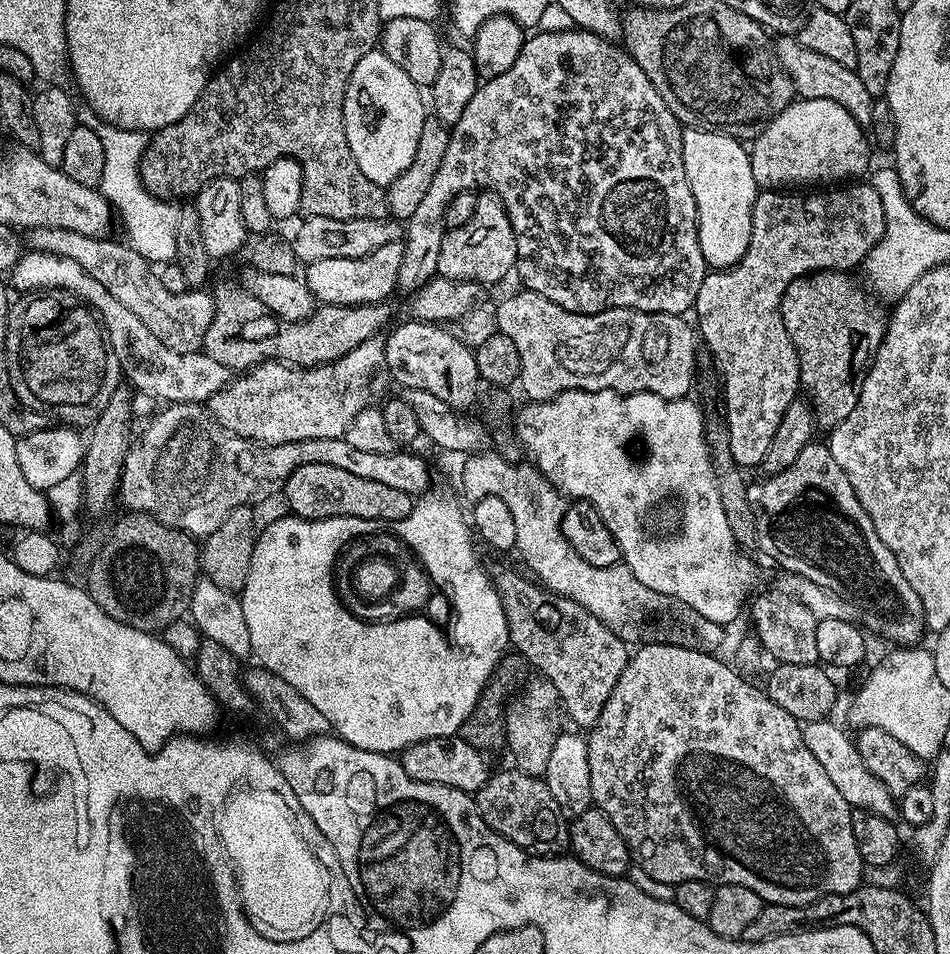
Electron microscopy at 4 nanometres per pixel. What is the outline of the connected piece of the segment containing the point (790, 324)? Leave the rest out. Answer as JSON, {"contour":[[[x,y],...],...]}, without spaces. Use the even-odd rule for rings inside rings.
{"contour":[[[809,272],[790,282],[782,294],[780,313],[796,348],[800,388],[808,391],[820,430],[836,428],[854,410],[862,373],[884,337],[886,312],[857,280],[848,272]]]}

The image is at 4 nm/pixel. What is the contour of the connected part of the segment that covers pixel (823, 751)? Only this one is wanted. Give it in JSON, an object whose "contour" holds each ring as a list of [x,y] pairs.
{"contour":[[[825,718],[803,725],[804,741],[810,754],[818,758],[822,770],[826,770],[830,782],[838,786],[838,791],[842,794],[842,798],[846,798],[850,807],[861,812],[873,812],[879,816],[891,817],[894,812],[893,793],[889,792],[888,787],[877,776],[870,774],[870,770],[862,762],[860,752],[856,749],[853,737],[851,735],[848,737],[838,725],[831,722],[831,719]]]}

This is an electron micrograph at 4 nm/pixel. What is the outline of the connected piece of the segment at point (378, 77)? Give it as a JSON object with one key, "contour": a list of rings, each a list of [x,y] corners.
{"contour":[[[382,50],[367,52],[354,66],[344,99],[344,125],[350,154],[358,162],[358,170],[370,182],[387,186],[414,162],[418,138],[422,138],[422,122],[426,118],[426,100],[420,97],[421,85],[410,82],[402,69]]]}

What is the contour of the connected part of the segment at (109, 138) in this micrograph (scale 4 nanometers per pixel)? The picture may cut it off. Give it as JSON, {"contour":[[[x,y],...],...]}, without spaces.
{"contour":[[[87,106],[79,109],[78,120],[83,127],[94,130],[102,142],[105,159],[98,191],[112,205],[119,223],[120,220],[124,223],[124,232],[128,235],[125,236],[126,243],[138,250],[138,254],[142,254],[142,258],[146,258],[153,265],[163,266],[175,261],[180,208],[172,205],[175,203],[171,199],[163,199],[151,193],[140,176],[140,162],[148,148],[149,133],[103,123],[100,115]]]}

